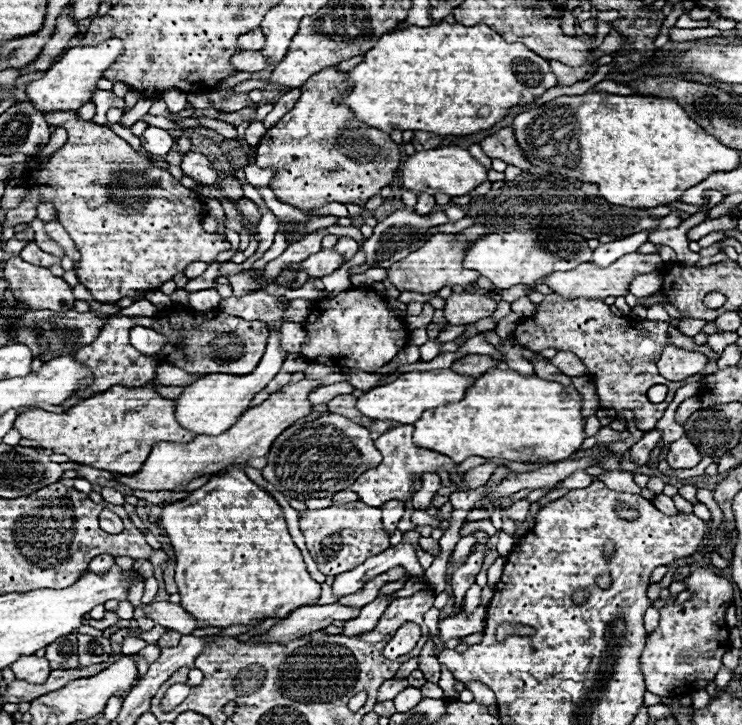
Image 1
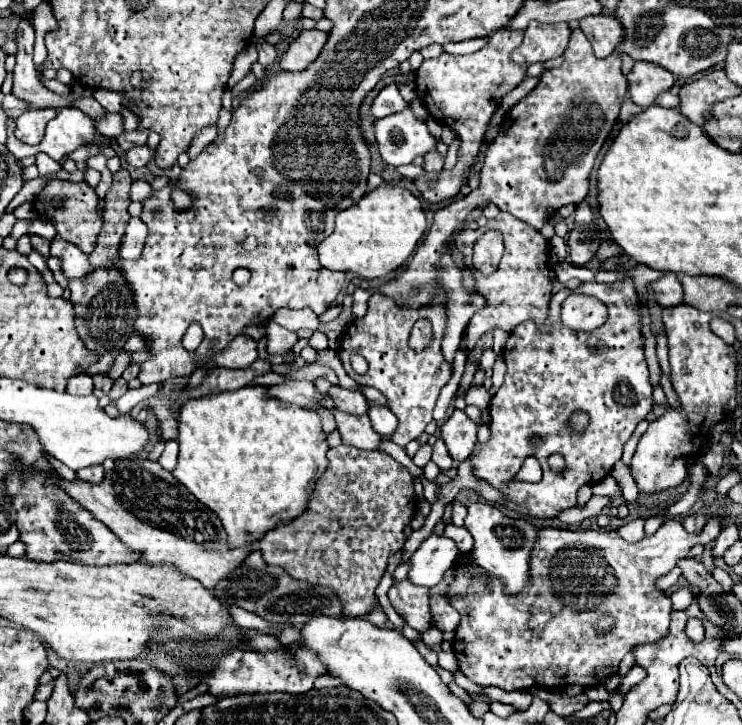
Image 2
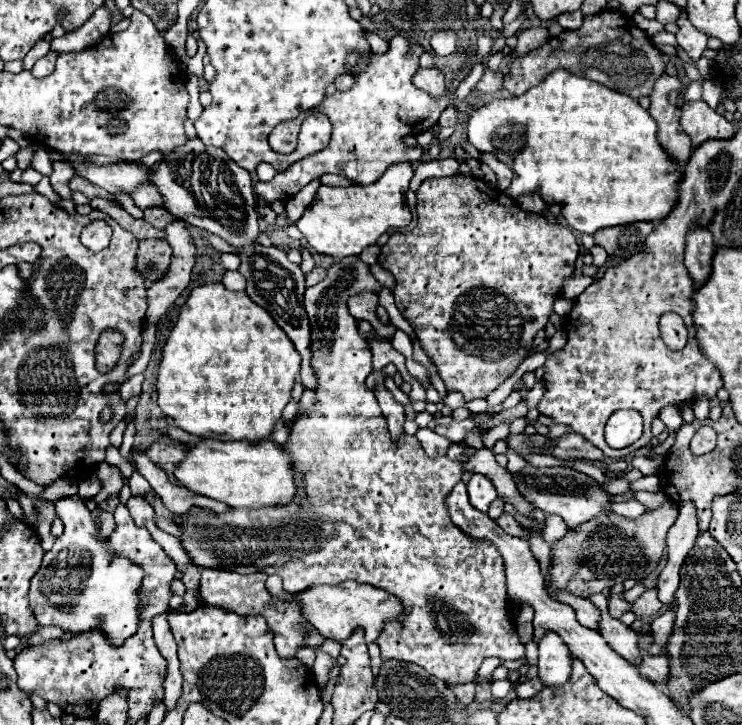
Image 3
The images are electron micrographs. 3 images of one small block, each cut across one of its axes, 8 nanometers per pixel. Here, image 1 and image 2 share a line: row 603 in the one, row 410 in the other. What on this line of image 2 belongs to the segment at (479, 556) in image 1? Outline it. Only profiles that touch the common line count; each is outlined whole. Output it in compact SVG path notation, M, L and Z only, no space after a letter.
M454 410L454 414L442 424L440 432L454 460L462 462L472 454L474 444L476 444L478 426L466 416L464 410Z

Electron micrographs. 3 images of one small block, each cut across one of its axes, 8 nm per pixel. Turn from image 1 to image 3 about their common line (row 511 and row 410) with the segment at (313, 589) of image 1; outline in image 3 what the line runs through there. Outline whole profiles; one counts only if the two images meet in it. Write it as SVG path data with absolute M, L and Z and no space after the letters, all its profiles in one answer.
M222 282L202 284L192 288L162 348L156 382L158 404L166 416L174 418L178 428L194 436L256 442L264 440L280 420L298 372L298 350L264 308L254 304L246 292L226 290Z

